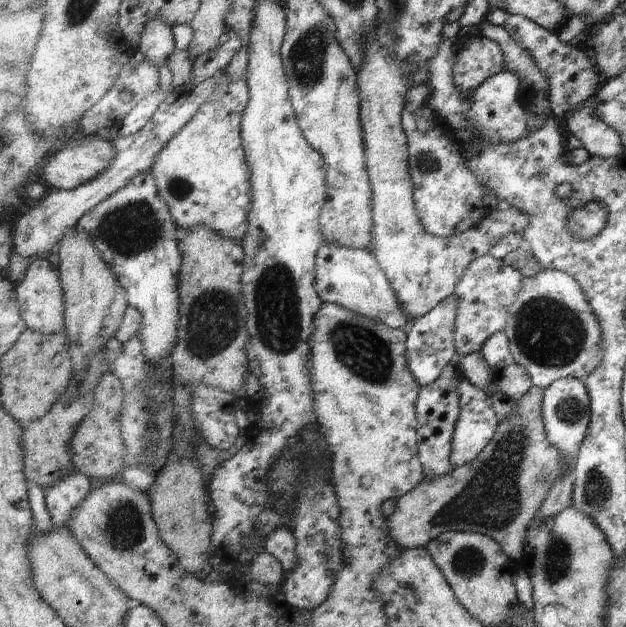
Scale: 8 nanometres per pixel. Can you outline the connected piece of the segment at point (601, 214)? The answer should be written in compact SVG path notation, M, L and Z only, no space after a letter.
M591 201L585 209L577 209L573 215L569 215L569 231L575 235L577 241L589 241L605 231L605 225L609 221L609 215L601 203Z

